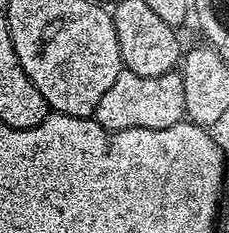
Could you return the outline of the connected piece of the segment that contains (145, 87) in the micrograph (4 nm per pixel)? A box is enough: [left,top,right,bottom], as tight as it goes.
[93,70,184,131]

